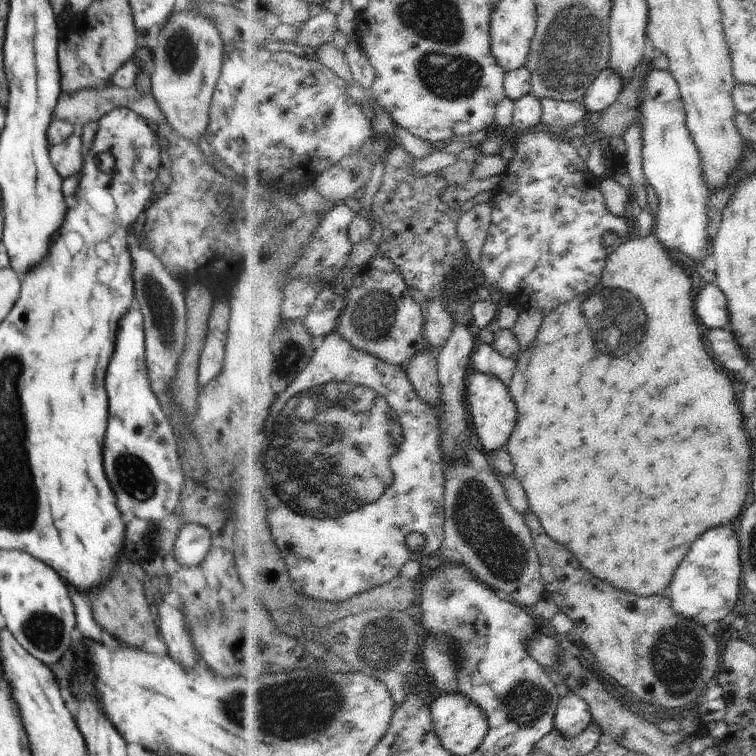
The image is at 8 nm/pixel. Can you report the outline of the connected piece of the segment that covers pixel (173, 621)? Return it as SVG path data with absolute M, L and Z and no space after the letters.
M164 596L163 598L160 598L160 600L159 618L156 625L158 626L158 631L162 634L162 638L164 638L165 646L168 650L167 653L187 669L196 667L196 664L199 664L199 661L192 652L191 636L185 626L185 616L183 615L183 612L166 603Z

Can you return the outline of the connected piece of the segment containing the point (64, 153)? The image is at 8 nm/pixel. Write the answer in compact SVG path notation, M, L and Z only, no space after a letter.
M71 134L63 143L49 149L49 157L56 171L64 179L79 174L83 167L81 136Z

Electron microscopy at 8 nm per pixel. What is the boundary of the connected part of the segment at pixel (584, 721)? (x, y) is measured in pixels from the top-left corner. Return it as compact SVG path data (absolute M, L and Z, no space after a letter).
M571 691L562 698L557 710L556 729L569 739L578 739L596 722L591 704L578 693Z

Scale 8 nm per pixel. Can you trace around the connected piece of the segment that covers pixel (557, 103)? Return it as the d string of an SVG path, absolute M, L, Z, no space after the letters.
M544 97L541 101L545 108L543 122L548 126L559 128L560 131L574 127L585 129L583 120L588 116L589 108L583 100L563 101Z

